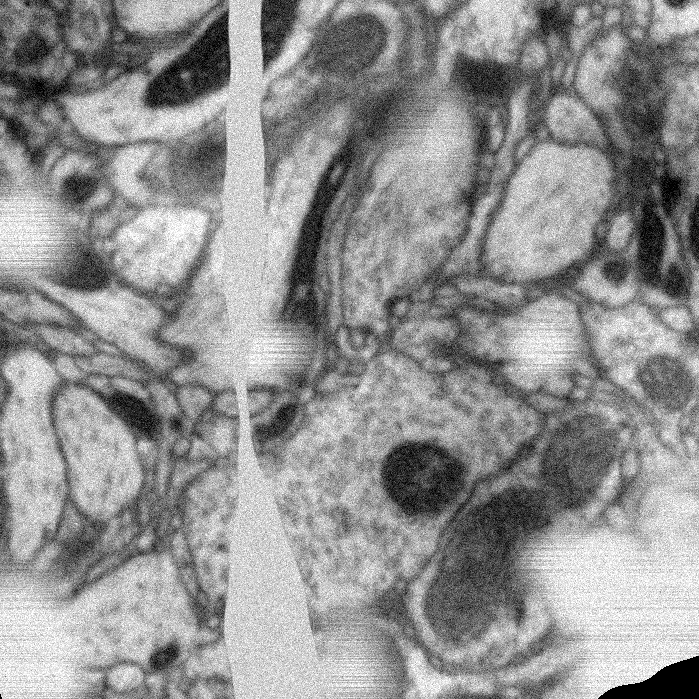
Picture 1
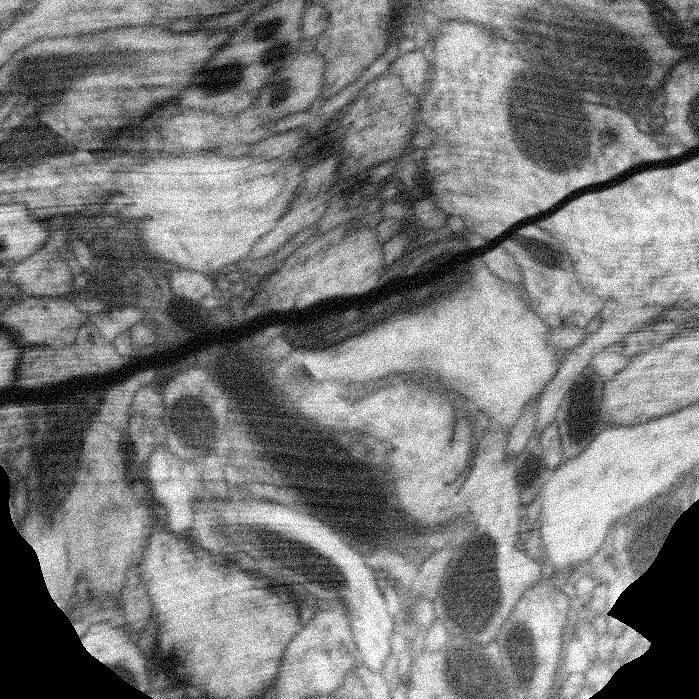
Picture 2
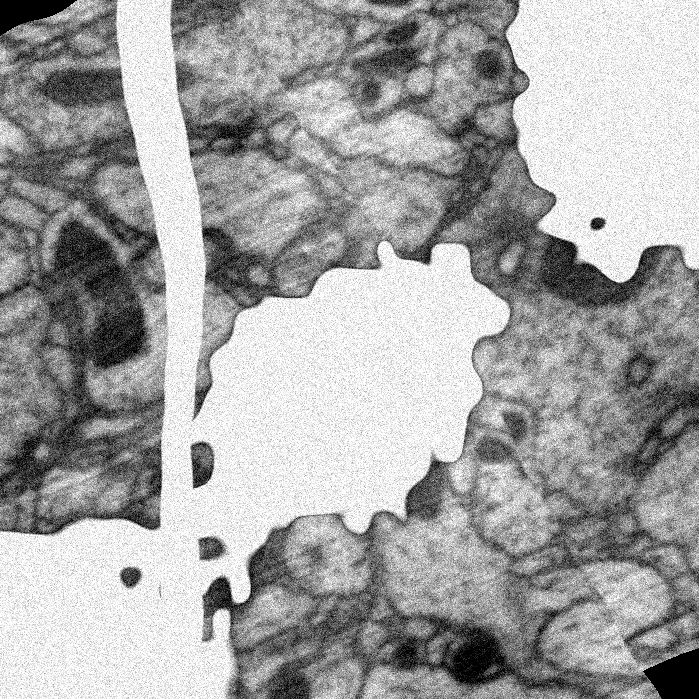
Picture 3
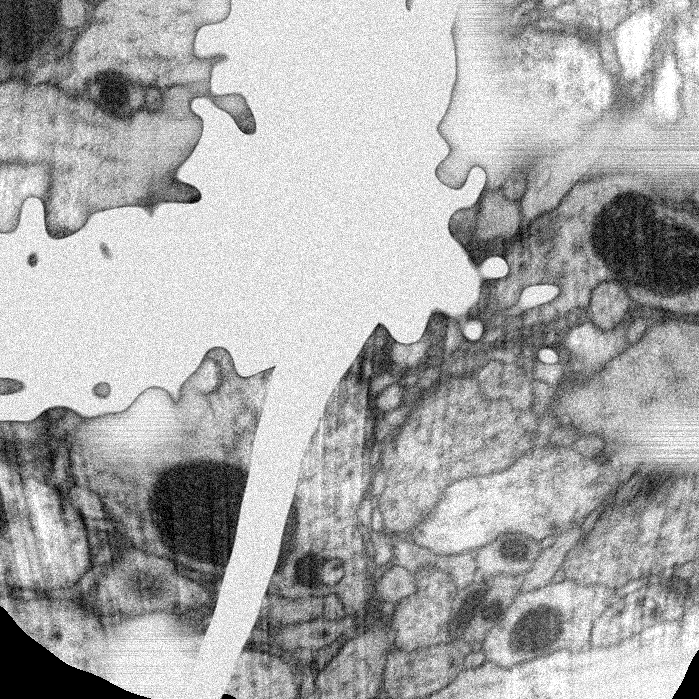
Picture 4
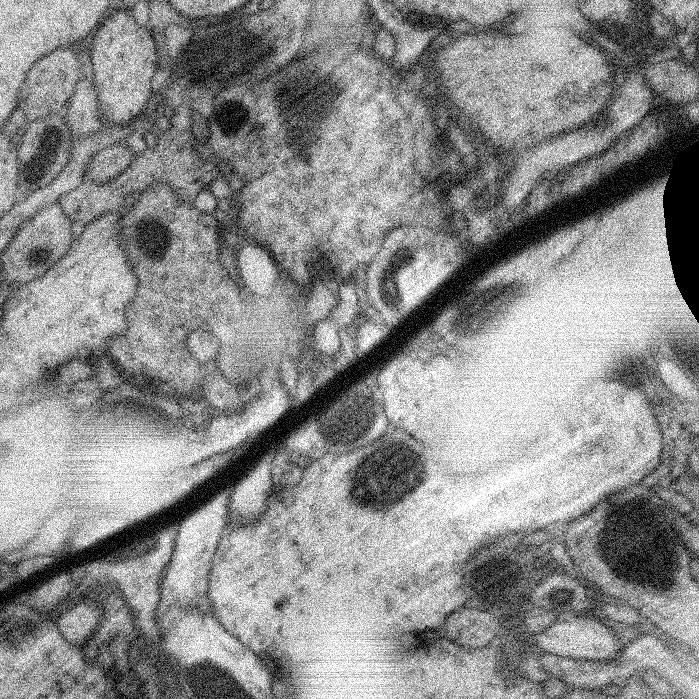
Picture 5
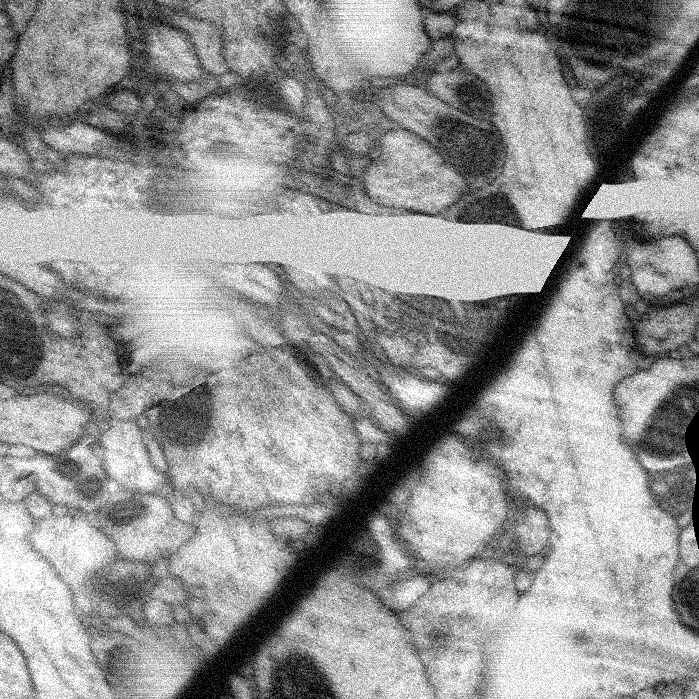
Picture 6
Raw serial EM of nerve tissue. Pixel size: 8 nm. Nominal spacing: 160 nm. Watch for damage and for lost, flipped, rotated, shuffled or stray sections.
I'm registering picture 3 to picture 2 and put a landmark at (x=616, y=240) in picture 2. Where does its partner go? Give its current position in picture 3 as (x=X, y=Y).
(x=589, y=429)

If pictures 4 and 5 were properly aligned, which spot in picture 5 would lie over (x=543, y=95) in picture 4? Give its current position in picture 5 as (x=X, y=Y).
(x=292, y=583)

